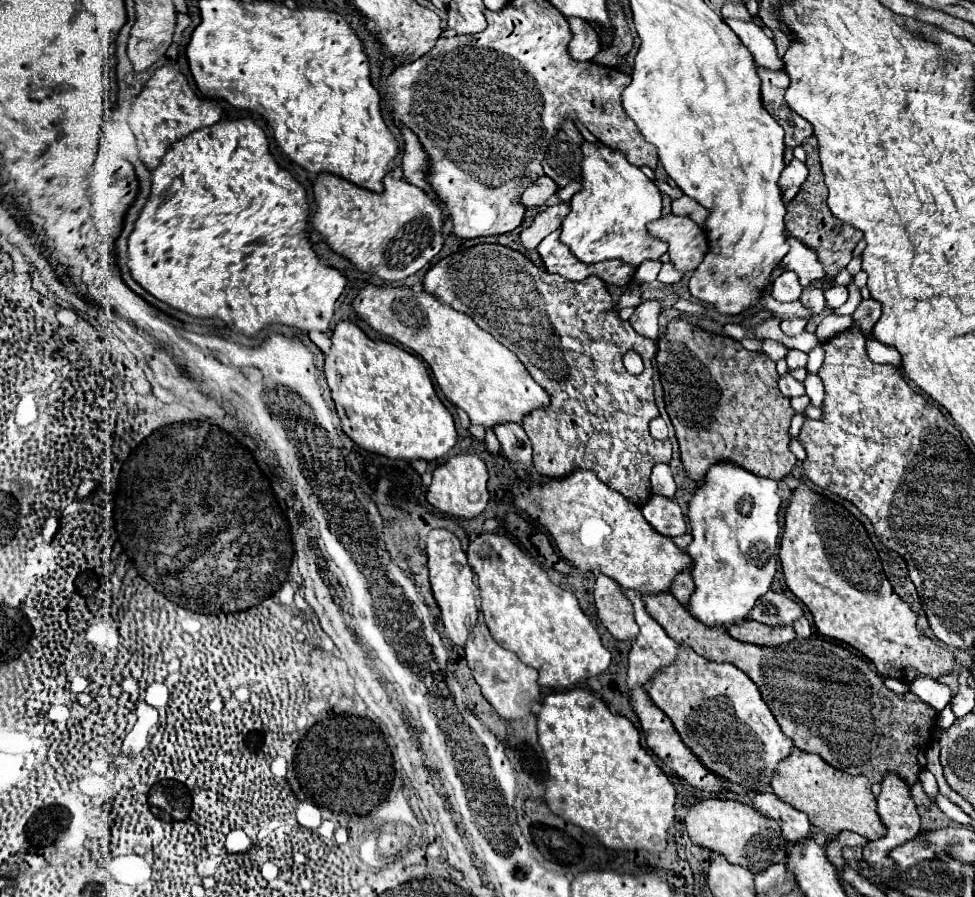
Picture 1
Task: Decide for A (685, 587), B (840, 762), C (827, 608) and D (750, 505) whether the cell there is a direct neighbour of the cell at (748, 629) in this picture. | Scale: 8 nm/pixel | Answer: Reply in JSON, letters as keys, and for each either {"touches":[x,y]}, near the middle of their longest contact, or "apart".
{"A":"apart","B":{"touches":[758,644]},"C":"apart","D":{"touches":[737,622]}}

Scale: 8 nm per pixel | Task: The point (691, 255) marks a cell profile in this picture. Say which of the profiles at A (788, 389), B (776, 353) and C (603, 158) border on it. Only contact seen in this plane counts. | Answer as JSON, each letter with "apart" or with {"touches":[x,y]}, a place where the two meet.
{"A":"apart","B":"apart","C":{"touches":[654,236]}}

